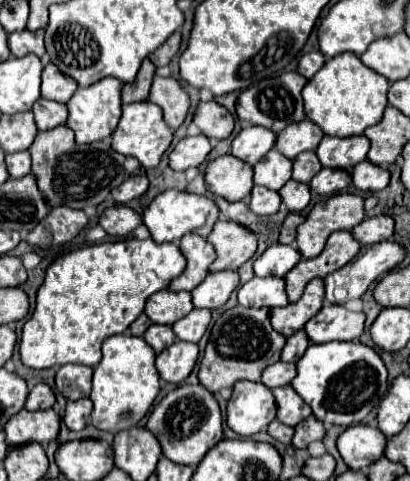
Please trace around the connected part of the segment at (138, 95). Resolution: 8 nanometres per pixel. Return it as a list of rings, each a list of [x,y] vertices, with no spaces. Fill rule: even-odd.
[[[146,58],[142,62],[142,66],[140,66],[140,72],[138,72],[136,80],[132,84],[124,84],[124,88],[122,88],[122,102],[130,104],[130,102],[146,100],[148,94],[150,94],[154,72],[156,72],[156,66]]]

